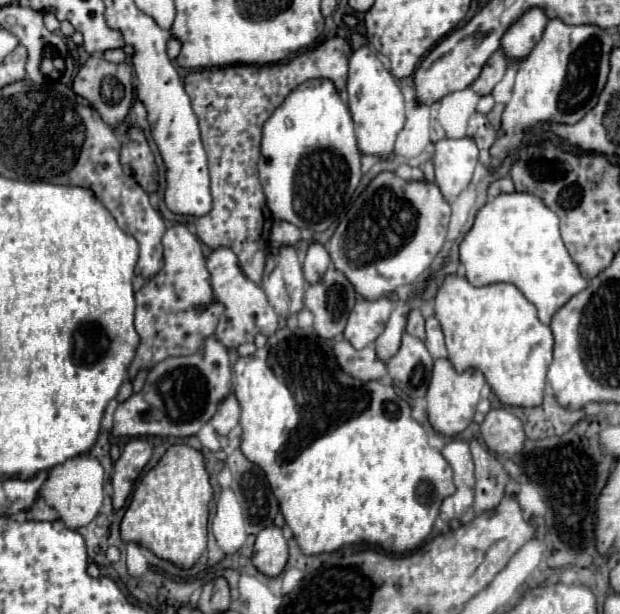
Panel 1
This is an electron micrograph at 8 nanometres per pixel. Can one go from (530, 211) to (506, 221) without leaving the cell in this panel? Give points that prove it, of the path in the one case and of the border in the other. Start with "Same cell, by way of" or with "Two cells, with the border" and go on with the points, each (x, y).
Same cell, by way of (525, 221)

